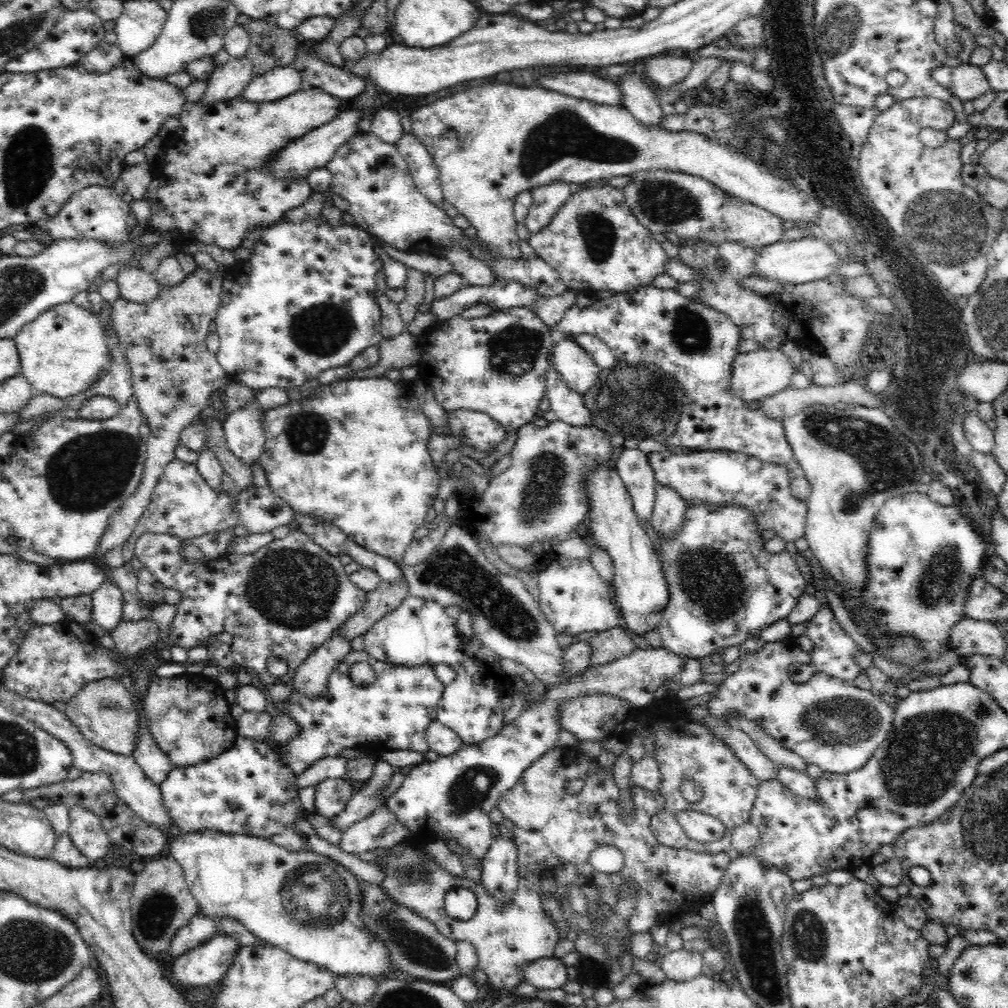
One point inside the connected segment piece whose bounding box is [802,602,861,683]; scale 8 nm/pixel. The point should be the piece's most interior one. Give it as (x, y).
(834, 651)

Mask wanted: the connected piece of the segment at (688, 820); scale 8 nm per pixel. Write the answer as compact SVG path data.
M692 809L675 812L675 821L681 826L686 838L694 842L717 841L725 831L719 820Z

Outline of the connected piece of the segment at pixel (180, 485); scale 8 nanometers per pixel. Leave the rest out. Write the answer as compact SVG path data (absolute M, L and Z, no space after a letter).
M178 459L170 461L163 473L160 475L153 493L151 494L150 504L144 509L140 515L138 522L132 534L127 538L126 542L122 544L123 558L126 563L134 557L135 542L142 534L168 534L185 541L191 541L193 538L198 538L207 532L230 531L228 528L232 525L238 525L236 500L230 504L230 499L222 494L218 497L216 493L206 484L206 481L199 475L195 463L184 463Z

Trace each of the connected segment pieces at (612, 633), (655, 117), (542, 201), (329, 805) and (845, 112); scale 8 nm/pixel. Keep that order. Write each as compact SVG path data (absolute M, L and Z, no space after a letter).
M622 625L595 633L587 641L588 647L590 647L588 668L614 662L622 656L628 656L632 650L637 648L635 638Z
M630 64L627 65L629 65L629 70L622 76L623 83L621 85L618 84L618 87L624 93L626 110L635 118L638 118L639 122L647 126L660 125L661 106L658 97L656 97L654 92L648 91L638 77L628 79L633 74L632 67Z
M548 182L544 186L536 186L531 192L531 206L525 219L525 226L530 234L542 230L553 217L553 214L567 201L573 192L566 182Z
M347 778L328 779L314 785L316 790L314 812L334 820L346 808L355 787L356 783L350 782Z
M835 104L835 116L839 124L844 128L852 143L860 148L866 144L877 115L877 112L866 110L866 108Z

